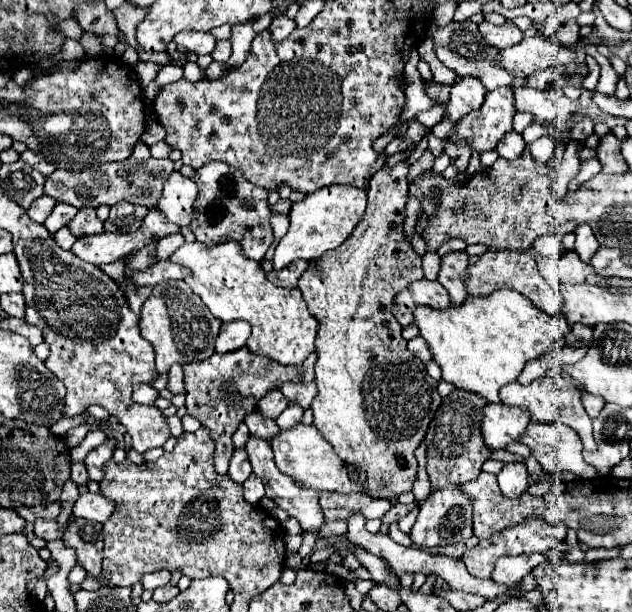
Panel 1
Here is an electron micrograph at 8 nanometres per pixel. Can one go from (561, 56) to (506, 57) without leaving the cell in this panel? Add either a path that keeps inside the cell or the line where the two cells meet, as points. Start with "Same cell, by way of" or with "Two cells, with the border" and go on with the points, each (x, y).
Same cell, by way of (542, 60)

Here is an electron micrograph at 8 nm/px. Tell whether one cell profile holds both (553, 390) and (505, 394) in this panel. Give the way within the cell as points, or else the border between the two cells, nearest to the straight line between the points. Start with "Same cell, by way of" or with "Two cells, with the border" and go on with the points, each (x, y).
Same cell, by way of (543, 396)

